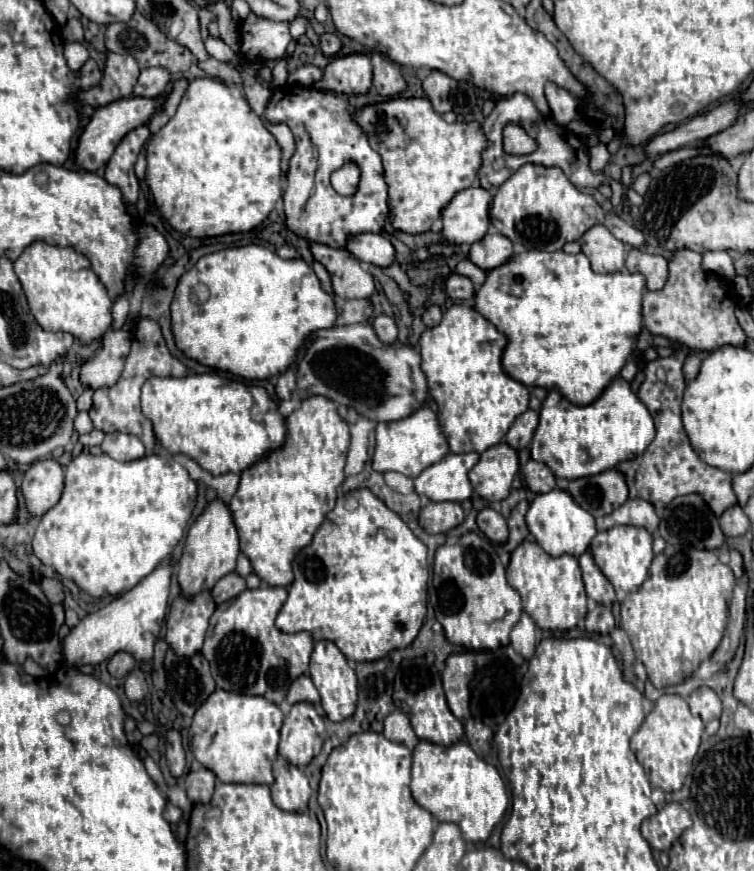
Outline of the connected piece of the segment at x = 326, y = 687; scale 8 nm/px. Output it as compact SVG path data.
M317 641L313 655L311 655L311 667L309 667L311 679L321 695L321 705L331 721L343 721L355 713L357 707L357 677L355 671L349 667L345 655L337 649L331 641Z

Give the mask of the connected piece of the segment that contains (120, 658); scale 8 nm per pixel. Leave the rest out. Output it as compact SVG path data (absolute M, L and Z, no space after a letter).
M117 653L117 655L113 655L113 659L109 661L109 665L107 665L107 669L109 669L109 673L113 675L113 677L125 677L133 667L137 665L137 661L133 659L133 655L129 655L129 653Z

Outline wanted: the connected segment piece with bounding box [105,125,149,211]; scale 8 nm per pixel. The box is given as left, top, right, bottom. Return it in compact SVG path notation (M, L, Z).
M141 125L141 127L133 129L131 133L127 133L123 137L123 141L117 145L117 149L111 155L111 159L107 163L107 169L105 169L107 183L117 185L123 191L123 199L129 205L131 211L135 211L137 193L139 193L139 183L137 183L133 165L137 161L137 155L141 151L141 147L145 145L147 137L149 137L147 125Z

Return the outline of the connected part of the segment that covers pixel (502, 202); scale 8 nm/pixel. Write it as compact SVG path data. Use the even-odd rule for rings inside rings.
M527 163L515 171L495 193L491 203L491 225L515 245L539 251L559 251L565 243L577 241L593 225L607 227L617 239L631 247L643 249L645 237L639 229L613 213L605 213L601 205L587 193L581 193L559 167L543 167Z

